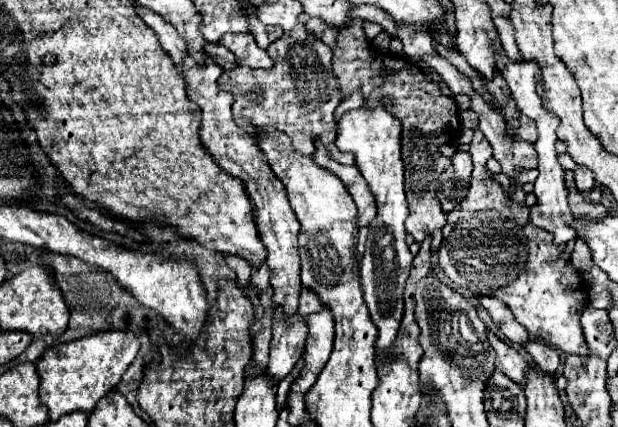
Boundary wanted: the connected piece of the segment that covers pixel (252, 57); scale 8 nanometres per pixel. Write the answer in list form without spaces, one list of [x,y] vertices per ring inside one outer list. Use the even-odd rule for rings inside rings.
[[[227,33],[221,39],[221,45],[225,45],[237,59],[239,65],[247,67],[261,67],[261,69],[271,69],[273,59],[267,55],[267,51],[259,49],[255,43],[255,37],[251,33]]]

